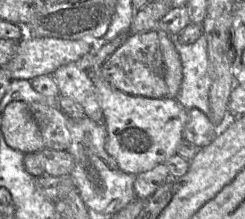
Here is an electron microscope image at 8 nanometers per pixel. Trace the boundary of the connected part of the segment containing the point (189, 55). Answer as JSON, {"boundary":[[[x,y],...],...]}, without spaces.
{"boundary":[[[202,34],[192,44],[182,44],[177,36],[171,37],[180,55],[183,73],[175,99],[186,109],[197,108],[209,118],[211,78],[208,72],[206,36]]]}

